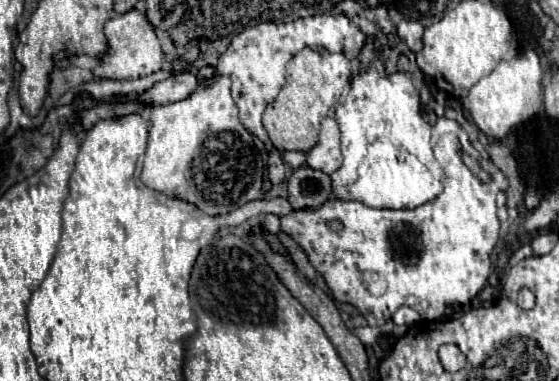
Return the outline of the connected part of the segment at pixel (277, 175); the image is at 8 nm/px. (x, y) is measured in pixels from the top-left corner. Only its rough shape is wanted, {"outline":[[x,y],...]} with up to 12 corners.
{"outline":[[269,160],[269,180],[281,184],[285,180],[283,160]]}

